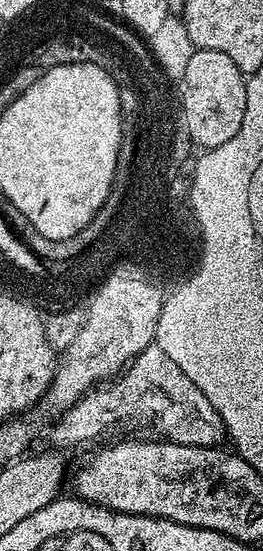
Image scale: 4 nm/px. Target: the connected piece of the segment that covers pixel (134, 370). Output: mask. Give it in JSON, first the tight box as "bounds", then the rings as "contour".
{"bounds":[48,343,227,451],"contour":[[[155,343],[147,345],[121,373],[93,387],[53,425],[56,426],[48,433],[48,441],[52,444],[49,446],[60,451],[68,450],[70,445],[92,441],[115,425],[153,425],[163,440],[207,449],[221,446],[227,438],[224,421],[210,399],[198,391],[186,371]]]}

